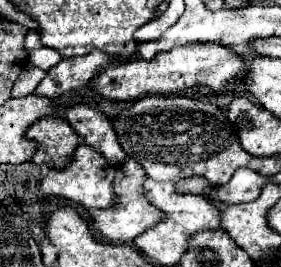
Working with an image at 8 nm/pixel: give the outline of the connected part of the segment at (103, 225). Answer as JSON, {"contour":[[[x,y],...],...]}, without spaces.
{"contour":[[[129,158],[125,164],[121,164],[117,168],[115,184],[113,184],[113,190],[117,194],[117,204],[107,210],[89,210],[93,222],[99,228],[103,238],[107,238],[111,242],[133,242],[139,234],[147,232],[149,228],[153,228],[157,222],[161,222],[165,218],[163,212],[147,200],[147,196],[143,192],[145,180],[147,180],[145,168],[141,168],[139,162],[135,162],[133,158]]]}

